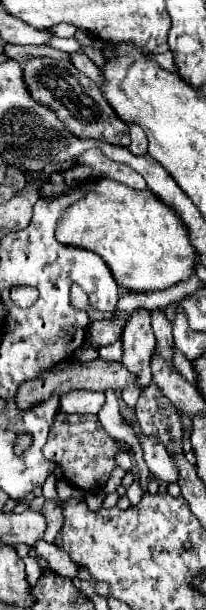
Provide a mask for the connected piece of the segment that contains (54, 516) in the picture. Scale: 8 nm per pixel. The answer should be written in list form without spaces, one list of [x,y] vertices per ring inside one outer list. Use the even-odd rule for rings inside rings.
[[[46,500],[44,506],[42,506],[42,514],[46,516],[46,522],[48,522],[44,540],[54,542],[54,536],[56,536],[58,528],[62,528],[62,510],[60,510],[58,502],[56,500]]]

